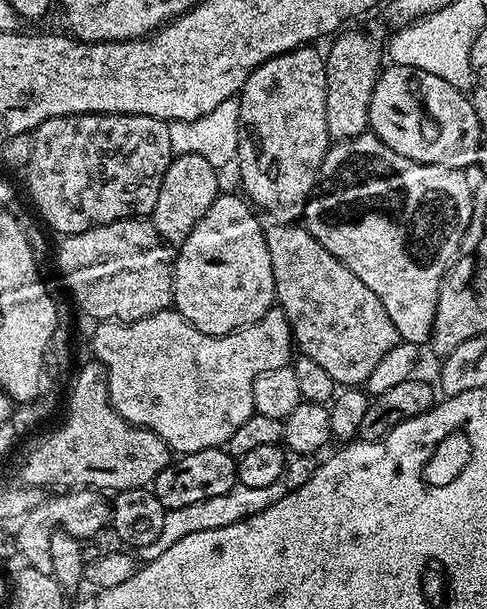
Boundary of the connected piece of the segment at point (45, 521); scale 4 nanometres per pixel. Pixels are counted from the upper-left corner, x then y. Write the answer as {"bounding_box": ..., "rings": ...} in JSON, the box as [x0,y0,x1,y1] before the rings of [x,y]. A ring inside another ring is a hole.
{"bounding_box":[19,488,111,572],"rings":[[[92,488],[80,490],[65,490],[54,500],[42,499],[40,506],[34,512],[30,512],[24,517],[20,525],[19,532],[19,552],[25,555],[24,563],[35,570],[52,572],[51,550],[49,549],[49,539],[54,530],[60,530],[71,534],[75,539],[82,542],[92,541],[96,532],[101,532],[111,520],[111,504],[108,499],[104,500],[100,491]]]}

